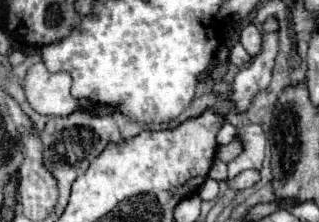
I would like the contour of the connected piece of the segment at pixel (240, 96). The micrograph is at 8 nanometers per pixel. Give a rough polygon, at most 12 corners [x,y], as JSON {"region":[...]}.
{"region":[[278,18],[262,26],[264,42],[230,92],[238,112],[270,86],[278,54]]}

